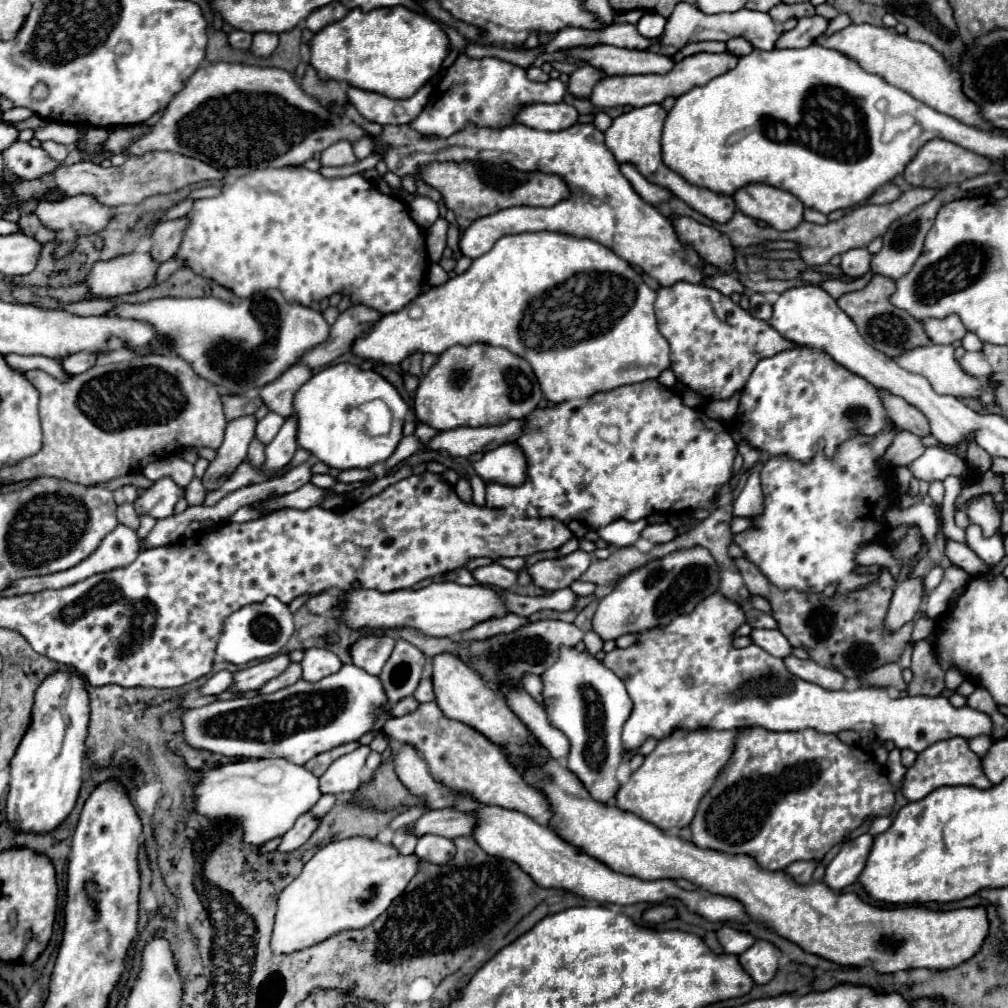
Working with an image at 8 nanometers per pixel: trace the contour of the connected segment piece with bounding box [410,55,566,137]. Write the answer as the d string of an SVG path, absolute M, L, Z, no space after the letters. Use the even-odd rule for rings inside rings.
M458 55L444 79L434 87L424 111L410 123L410 127L424 135L438 137L450 137L466 123L474 123L478 127L506 127L516 123L518 107L528 103L560 103L564 93L566 87L560 79L536 83L526 77L522 67L500 61L496 57L470 59L466 55Z

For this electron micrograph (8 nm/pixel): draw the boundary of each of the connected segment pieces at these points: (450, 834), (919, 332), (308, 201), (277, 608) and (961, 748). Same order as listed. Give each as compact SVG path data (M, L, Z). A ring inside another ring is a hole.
M438 809L438 811L424 813L414 823L414 833L418 837L426 833L434 833L434 835L454 839L462 835L472 835L474 827L476 827L474 813L460 813L456 809Z
M874 275L864 289L846 293L838 299L838 307L856 323L864 341L888 357L900 357L900 353L906 353L908 349L924 347L930 343L928 335L924 333L922 323L916 321L910 313L904 313L904 309L896 309L890 303L890 295L894 291L896 291L896 283L892 279Z
M266 167L266 169L258 169L258 171L252 171L244 177L238 177L230 185L224 185L222 193L218 197L198 199L194 203L192 211L188 213L188 219L190 219L190 227L184 233L182 245L180 245L176 255L180 259L184 259L186 265L194 273L200 273L202 277L212 277L220 285L228 287L236 297L250 297L258 291L278 289L278 291L284 293L284 297L288 301L312 305L312 303L320 303L324 297L330 297L336 291L342 291L344 295L348 295L348 293L352 295L352 303L364 303L364 305L374 307L382 313L394 313L394 311L400 311L404 305L408 305L412 299L416 299L420 295L420 285L426 279L426 271L428 271L424 231L412 221L404 203L398 197L380 193L376 189L376 185L372 181L366 181L362 175L350 175L350 177L342 177L342 179L326 179L320 173L308 171L304 167L282 167L282 169Z
M266 597L262 603L246 605L226 619L224 633L218 641L216 653L228 663L246 665L256 659L268 659L272 655L278 655L278 651L288 643L292 633L294 633L294 623L288 605L280 603L276 597Z
M962 737L938 741L932 747L918 753L916 763L904 775L900 791L908 801L920 801L942 785L970 785L970 787L976 787L976 789L990 789L992 787L992 783L988 781L988 777L982 769L982 759L974 751L970 751L968 741L962 739Z

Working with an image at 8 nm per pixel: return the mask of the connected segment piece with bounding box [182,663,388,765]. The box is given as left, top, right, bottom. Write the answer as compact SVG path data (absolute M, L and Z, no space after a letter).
M346 663L338 673L316 683L300 679L294 685L270 695L238 697L232 701L216 701L200 709L190 709L182 717L184 737L196 749L208 749L232 759L288 757L288 761L304 765L324 751L330 751L342 743L358 741L374 727L378 715L384 713L382 705L386 703L388 697L380 685L380 677Z

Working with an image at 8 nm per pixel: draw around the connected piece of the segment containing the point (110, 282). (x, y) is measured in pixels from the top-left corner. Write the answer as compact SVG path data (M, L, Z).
M134 251L110 261L94 263L86 283L92 295L114 297L122 293L134 293L154 285L158 267L160 263L150 251Z

